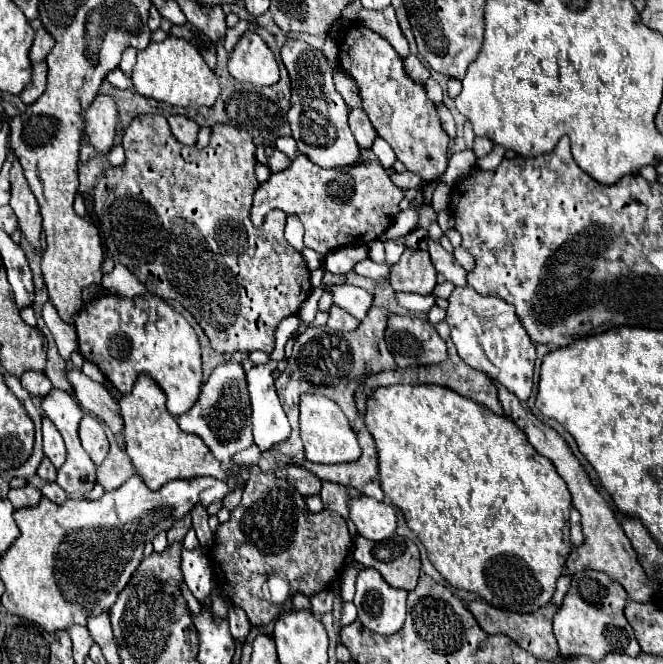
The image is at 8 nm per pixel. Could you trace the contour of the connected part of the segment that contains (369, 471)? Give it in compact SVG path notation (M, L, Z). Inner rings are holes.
M361 428L357 438L361 440L361 458L355 462L345 462L345 464L333 464L333 466L325 466L325 464L311 464L307 460L303 460L301 464L315 472L321 480L331 480L337 482L341 486L353 486L355 490L359 490L365 496L371 496L375 500L383 500L383 490L379 484L379 470L377 470L377 450L375 450L375 442L369 434L367 428Z

